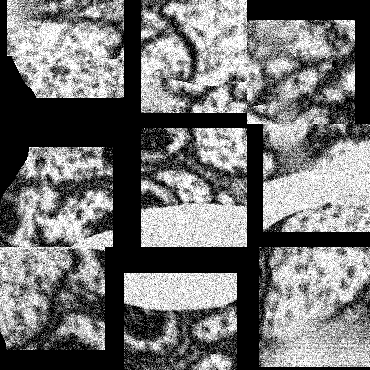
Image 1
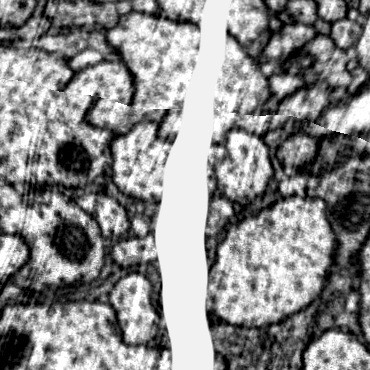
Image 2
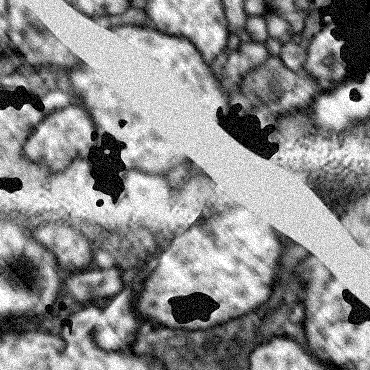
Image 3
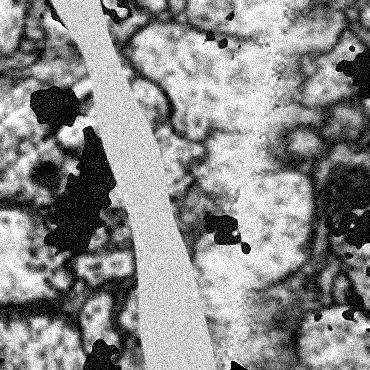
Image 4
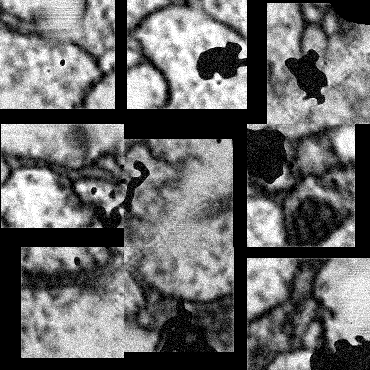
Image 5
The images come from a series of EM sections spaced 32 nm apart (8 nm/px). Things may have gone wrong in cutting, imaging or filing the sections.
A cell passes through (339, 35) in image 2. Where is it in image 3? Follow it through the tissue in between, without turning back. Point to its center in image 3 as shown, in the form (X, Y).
(294, 55)

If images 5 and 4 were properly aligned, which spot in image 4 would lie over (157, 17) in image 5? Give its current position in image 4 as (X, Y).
(140, 33)

